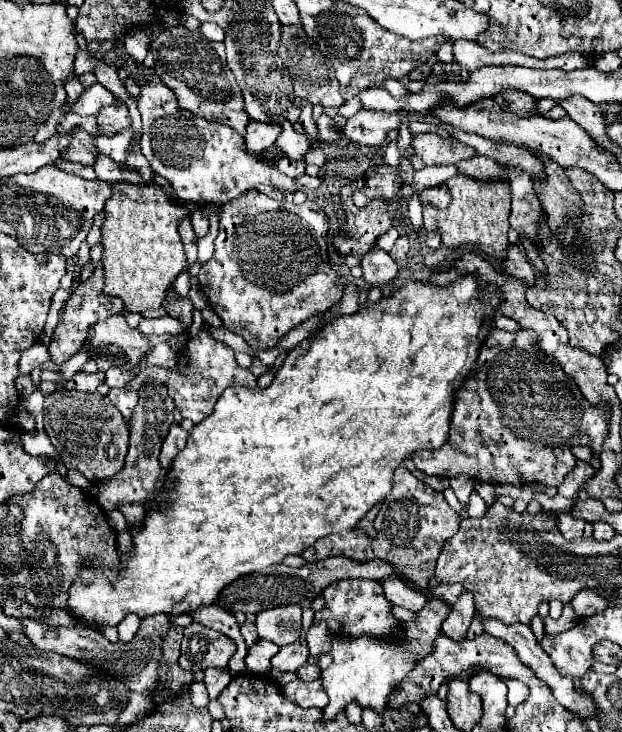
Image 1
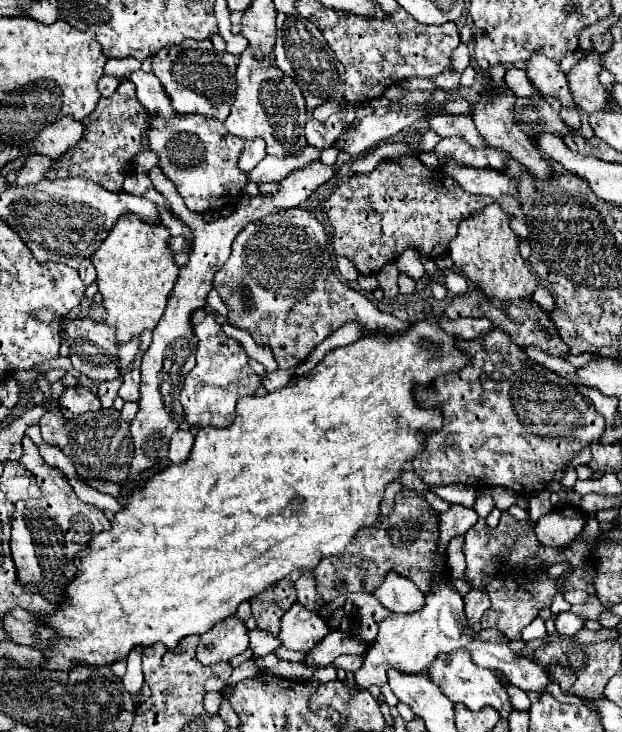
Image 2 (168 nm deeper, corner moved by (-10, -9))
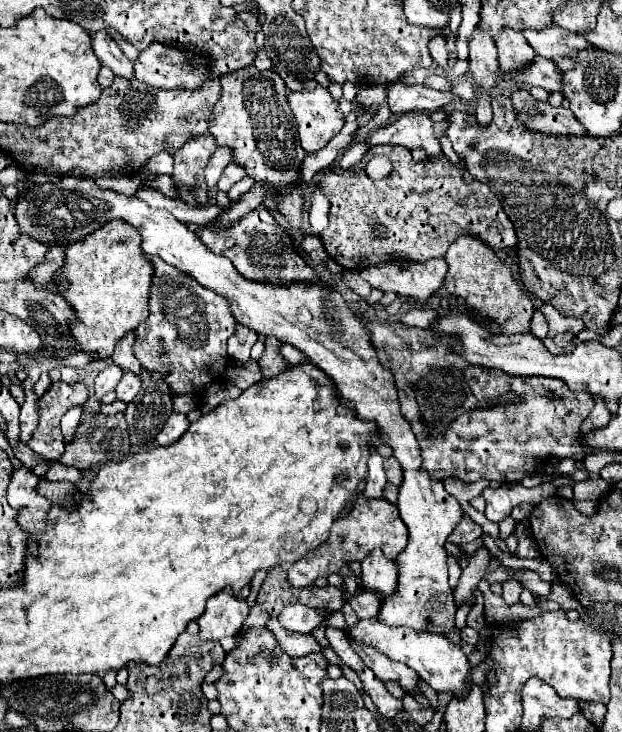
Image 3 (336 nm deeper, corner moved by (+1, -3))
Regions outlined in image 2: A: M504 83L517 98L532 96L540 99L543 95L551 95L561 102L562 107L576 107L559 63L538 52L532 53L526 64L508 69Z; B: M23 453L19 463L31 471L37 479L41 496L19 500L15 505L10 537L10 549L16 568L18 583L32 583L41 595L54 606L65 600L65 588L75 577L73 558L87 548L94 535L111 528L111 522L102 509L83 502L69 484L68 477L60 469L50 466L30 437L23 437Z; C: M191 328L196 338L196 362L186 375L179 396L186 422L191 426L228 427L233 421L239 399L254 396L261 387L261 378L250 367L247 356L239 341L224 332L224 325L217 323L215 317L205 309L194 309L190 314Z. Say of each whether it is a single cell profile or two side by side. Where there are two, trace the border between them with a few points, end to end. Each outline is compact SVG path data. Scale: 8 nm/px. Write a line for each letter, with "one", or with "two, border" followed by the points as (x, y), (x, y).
A: two, border (522, 65), (526, 78), (542, 95)
B: one
C: one

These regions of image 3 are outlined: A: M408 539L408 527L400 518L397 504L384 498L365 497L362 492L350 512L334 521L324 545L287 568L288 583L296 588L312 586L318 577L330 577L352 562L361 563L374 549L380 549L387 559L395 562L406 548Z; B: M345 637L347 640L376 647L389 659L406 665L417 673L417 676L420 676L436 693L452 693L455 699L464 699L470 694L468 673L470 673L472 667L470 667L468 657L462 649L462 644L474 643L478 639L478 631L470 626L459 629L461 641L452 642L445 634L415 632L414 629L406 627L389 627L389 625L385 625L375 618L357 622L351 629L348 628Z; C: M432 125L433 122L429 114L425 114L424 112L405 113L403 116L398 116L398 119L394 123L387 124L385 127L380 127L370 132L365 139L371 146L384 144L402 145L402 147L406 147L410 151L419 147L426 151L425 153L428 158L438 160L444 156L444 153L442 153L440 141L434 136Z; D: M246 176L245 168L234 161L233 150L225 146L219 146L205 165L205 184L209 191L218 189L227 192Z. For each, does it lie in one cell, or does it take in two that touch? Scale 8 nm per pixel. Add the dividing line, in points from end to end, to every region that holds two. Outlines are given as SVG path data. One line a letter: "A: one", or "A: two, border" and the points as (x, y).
A: one
B: one
C: one
D: two, border (233, 160), (221, 172), (216, 188)

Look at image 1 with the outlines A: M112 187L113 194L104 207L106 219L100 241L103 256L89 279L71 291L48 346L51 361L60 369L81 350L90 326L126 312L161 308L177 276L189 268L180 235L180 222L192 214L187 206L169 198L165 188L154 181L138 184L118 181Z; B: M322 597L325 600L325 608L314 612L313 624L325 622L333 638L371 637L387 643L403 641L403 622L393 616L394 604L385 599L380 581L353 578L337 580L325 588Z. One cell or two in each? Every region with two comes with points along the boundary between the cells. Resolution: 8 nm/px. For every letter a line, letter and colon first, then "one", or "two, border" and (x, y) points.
A: two, border (100, 260), (104, 272), (103, 290), (109, 295), (117, 296), (123, 303), (126, 311)
B: one

